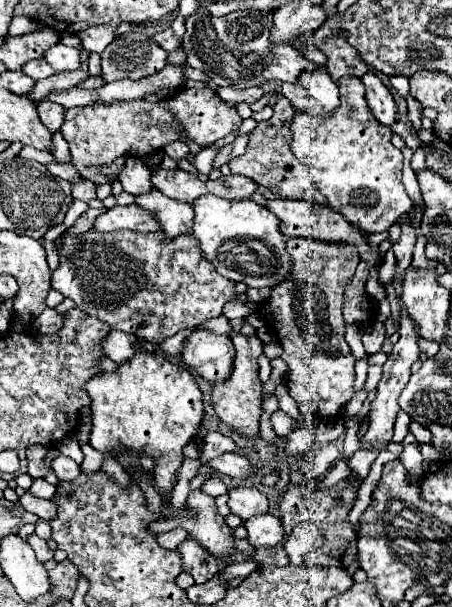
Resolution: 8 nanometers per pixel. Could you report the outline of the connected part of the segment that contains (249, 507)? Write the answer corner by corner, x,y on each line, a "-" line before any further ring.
249,487
231,489
227,505
229,505
231,513
237,515
241,521
247,521
253,515
263,515
269,511
265,493
261,493
259,489
249,489

